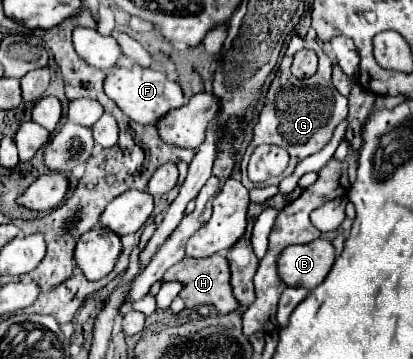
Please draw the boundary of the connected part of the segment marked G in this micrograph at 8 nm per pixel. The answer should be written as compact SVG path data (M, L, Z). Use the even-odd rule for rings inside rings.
M294 36L290 40L290 46L286 50L286 56L280 64L280 72L278 76L272 80L270 88L268 88L268 94L266 94L266 102L264 102L264 108L260 112L260 118L258 118L258 124L254 126L254 138L242 158L242 182L244 186L250 190L254 188L254 182L248 180L248 174L246 174L246 164L248 164L248 158L250 154L254 152L256 146L260 144L276 144L274 140L280 140L278 146L286 148L288 154L290 154L290 164L288 168L276 178L276 184L290 176L296 168L296 164L300 160L304 160L306 156L322 150L328 140L332 138L334 134L334 128L346 118L348 114L348 98L342 96L334 86L332 86L332 80L330 80L330 74L332 74L332 62L330 62L330 56L322 50L322 46L316 42L316 40L302 40L300 36ZM304 48L312 48L316 50L320 62L318 62L318 72L306 80L298 80L296 76L290 74L290 64L292 64L292 58L296 52L304 50Z

